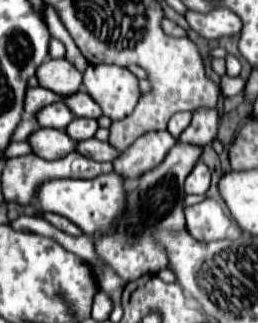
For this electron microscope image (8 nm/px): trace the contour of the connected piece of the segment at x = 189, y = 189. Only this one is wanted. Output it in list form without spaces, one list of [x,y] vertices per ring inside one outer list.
[[[200,160],[200,162],[194,166],[194,170],[188,174],[186,184],[184,184],[184,190],[186,190],[186,194],[206,194],[208,186],[210,186],[210,170],[208,170],[208,166]]]

